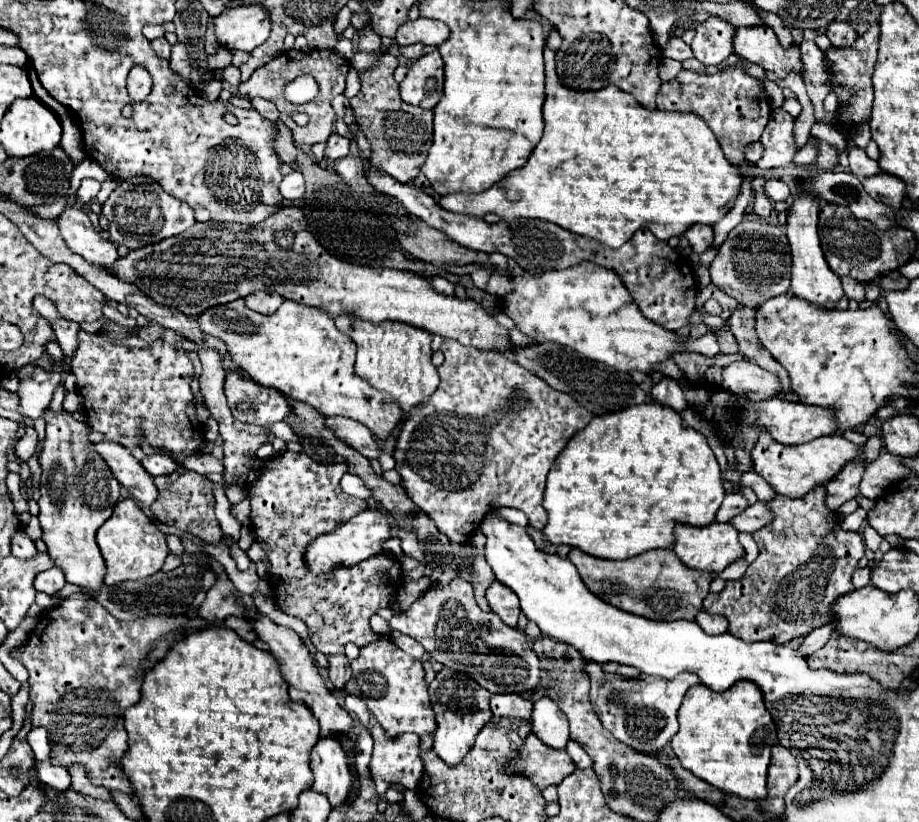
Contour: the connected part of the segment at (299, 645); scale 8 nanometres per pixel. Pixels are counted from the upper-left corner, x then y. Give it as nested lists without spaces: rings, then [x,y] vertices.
[[[258,618],[258,620],[252,620],[254,628],[256,628],[256,634],[262,642],[266,642],[270,646],[270,654],[278,660],[280,664],[280,672],[282,676],[288,680],[290,684],[290,698],[294,702],[304,702],[310,712],[314,714],[314,718],[318,720],[320,724],[320,736],[322,738],[330,738],[330,736],[340,736],[340,734],[350,734],[352,726],[354,726],[354,720],[352,716],[340,708],[338,700],[334,698],[334,694],[326,688],[322,676],[318,674],[318,668],[314,666],[314,660],[308,652],[308,648],[304,646],[304,642],[300,640],[300,636],[290,630],[290,628],[284,628],[284,626],[276,626],[274,622],[270,622],[268,618]]]

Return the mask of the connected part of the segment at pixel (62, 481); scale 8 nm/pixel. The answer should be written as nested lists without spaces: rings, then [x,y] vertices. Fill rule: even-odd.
[[[44,410],[44,420],[46,420],[46,438],[44,438],[42,452],[38,454],[42,466],[42,478],[40,478],[42,498],[38,500],[38,508],[40,508],[38,520],[42,526],[42,540],[48,546],[46,552],[54,560],[54,566],[64,572],[66,582],[80,586],[80,590],[88,598],[92,598],[92,594],[102,588],[104,570],[106,570],[102,554],[96,544],[96,530],[110,518],[116,502],[120,500],[120,484],[114,480],[106,462],[102,462],[102,458],[96,452],[92,452],[88,440],[88,432],[90,432],[88,424],[74,420],[64,410],[60,414],[52,410]]]

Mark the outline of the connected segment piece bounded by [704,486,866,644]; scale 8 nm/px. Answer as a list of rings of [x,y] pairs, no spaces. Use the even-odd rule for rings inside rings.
[[[818,486],[804,498],[790,500],[788,496],[776,496],[768,506],[774,510],[774,520],[762,530],[754,532],[754,540],[760,546],[760,556],[748,566],[740,582],[728,582],[720,594],[708,594],[704,598],[704,610],[708,614],[720,614],[728,620],[728,632],[744,642],[774,642],[786,644],[794,638],[804,638],[814,628],[830,622],[830,610],[836,598],[854,590],[852,572],[858,560],[864,556],[864,540],[858,532],[844,532],[834,514],[824,506],[826,488]]]

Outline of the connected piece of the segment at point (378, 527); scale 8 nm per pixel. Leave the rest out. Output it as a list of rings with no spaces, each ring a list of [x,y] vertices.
[[[364,510],[356,516],[352,516],[346,524],[334,528],[332,532],[326,532],[318,538],[314,538],[304,552],[304,562],[306,566],[310,566],[310,572],[320,574],[320,572],[330,572],[338,566],[356,566],[358,562],[380,554],[382,552],[382,544],[390,538],[390,526],[388,520],[384,518],[384,514],[380,510]]]

